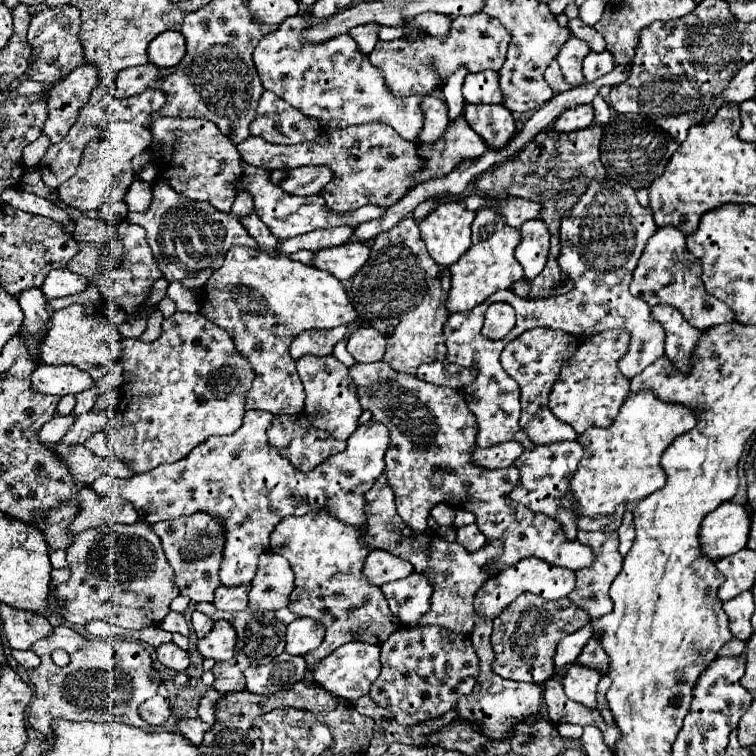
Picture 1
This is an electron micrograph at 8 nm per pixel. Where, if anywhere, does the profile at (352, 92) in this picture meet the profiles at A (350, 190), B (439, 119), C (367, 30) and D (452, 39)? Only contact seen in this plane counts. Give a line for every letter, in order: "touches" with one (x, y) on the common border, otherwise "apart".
A: touches (374, 121)
B: touches (423, 119)
C: touches (356, 44)
D: touches (385, 84)

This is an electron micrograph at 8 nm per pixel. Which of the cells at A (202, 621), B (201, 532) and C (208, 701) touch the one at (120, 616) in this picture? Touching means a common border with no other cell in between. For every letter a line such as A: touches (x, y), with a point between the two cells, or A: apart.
A: apart
B: touches (166, 558)
C: apart

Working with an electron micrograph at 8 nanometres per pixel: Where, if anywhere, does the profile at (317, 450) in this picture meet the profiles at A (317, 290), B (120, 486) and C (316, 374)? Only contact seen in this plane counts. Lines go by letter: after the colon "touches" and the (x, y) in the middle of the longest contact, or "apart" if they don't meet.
A: touches (288, 413)
B: touches (287, 459)
C: touches (322, 429)

